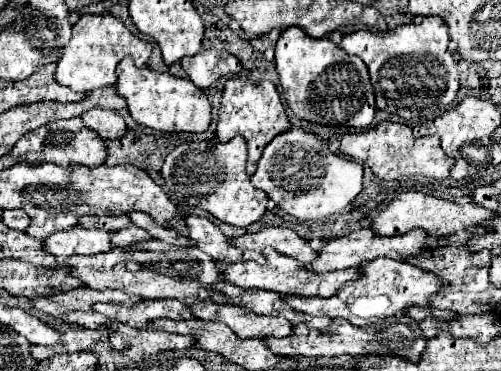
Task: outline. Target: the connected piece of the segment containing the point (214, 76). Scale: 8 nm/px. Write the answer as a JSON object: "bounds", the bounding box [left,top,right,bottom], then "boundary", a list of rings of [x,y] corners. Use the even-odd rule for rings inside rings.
{"bounds":[181,50,241,88],"boundary":[[[201,50],[195,56],[181,58],[183,70],[197,88],[209,88],[221,76],[235,76],[241,72],[241,62],[223,50]]]}

